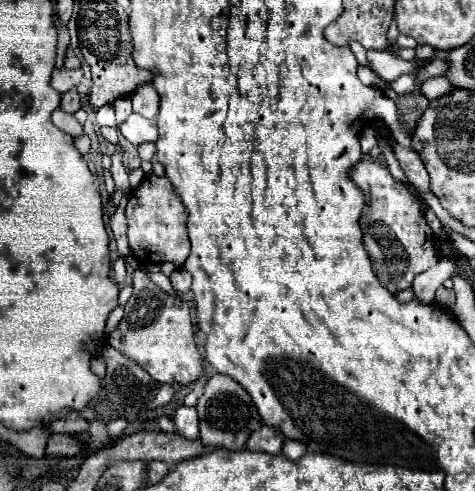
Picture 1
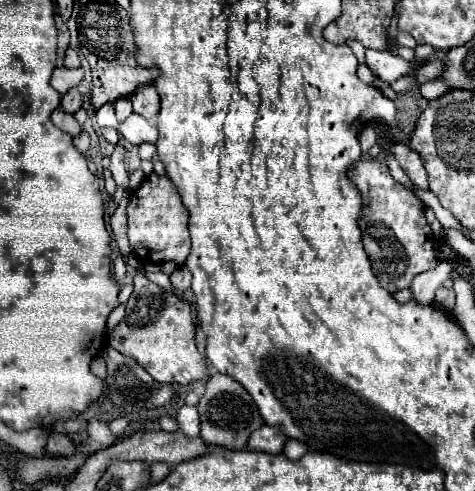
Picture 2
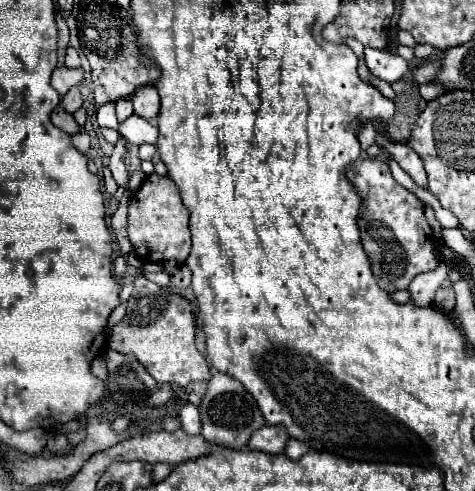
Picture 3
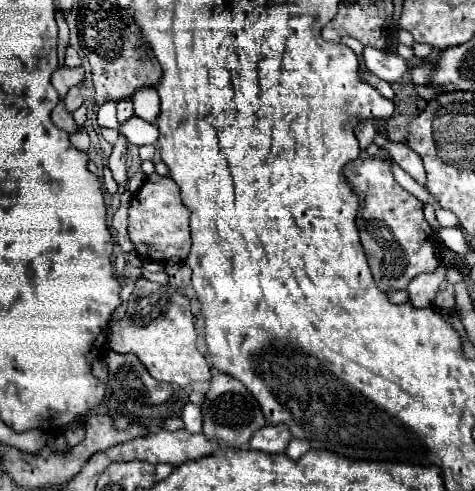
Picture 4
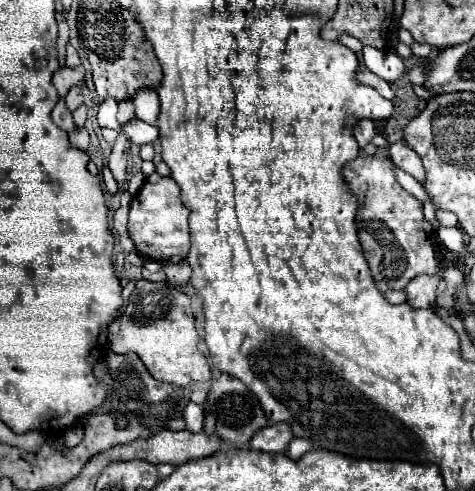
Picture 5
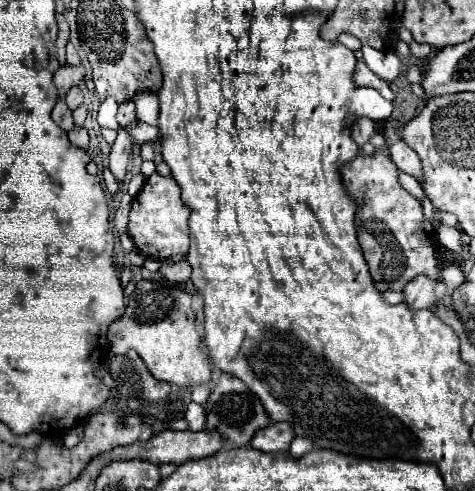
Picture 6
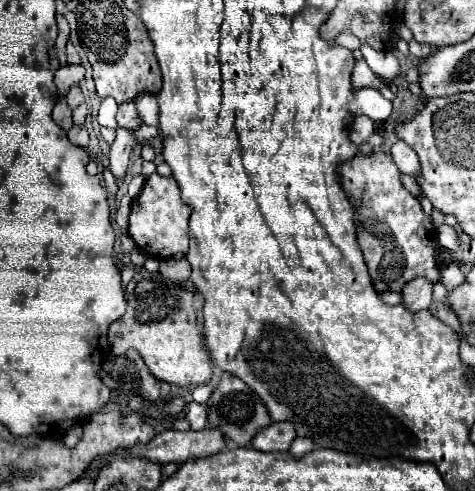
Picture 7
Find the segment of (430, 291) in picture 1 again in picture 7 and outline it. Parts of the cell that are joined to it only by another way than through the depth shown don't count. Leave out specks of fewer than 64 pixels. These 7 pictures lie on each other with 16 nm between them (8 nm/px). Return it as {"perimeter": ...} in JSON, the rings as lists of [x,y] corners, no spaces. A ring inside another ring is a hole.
{"perimeter":[[[416,278],[408,282],[402,288],[402,306],[410,312],[428,310],[428,306],[432,304],[432,288],[434,284],[428,284],[428,280],[424,278]]]}

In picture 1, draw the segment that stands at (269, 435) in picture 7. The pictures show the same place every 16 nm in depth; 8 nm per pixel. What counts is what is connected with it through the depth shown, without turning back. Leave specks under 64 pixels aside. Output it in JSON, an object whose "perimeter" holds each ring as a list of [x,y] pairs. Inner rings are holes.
{"perimeter":[[[262,426],[260,430],[252,432],[252,436],[248,438],[248,450],[268,452],[268,454],[280,454],[284,440],[286,440],[286,436],[278,428]]]}

